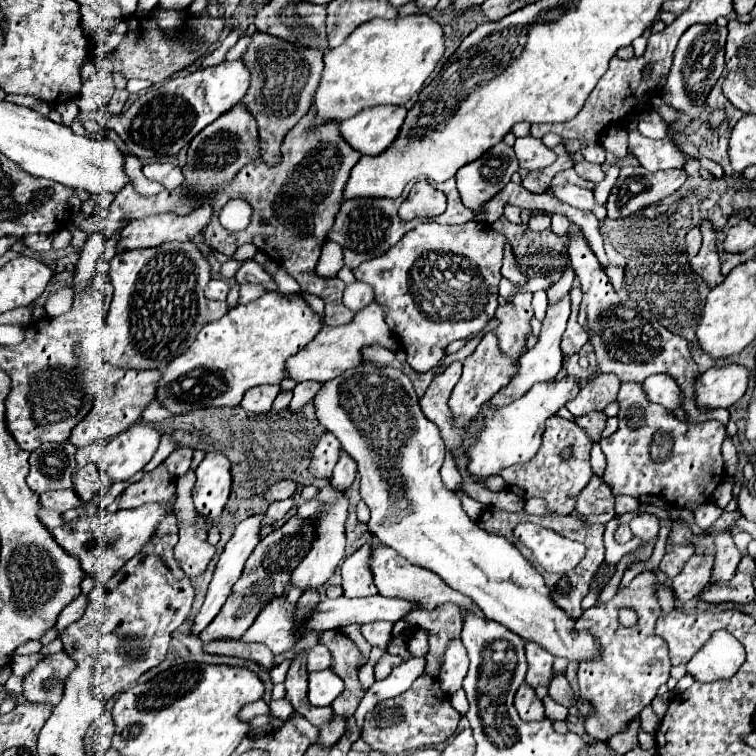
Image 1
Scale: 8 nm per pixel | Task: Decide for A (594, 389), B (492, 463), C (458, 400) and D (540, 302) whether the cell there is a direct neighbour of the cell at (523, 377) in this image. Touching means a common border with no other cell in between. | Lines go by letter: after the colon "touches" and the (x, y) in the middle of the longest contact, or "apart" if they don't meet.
A: apart
B: touches (520, 396)
C: touches (507, 381)
D: touches (545, 312)

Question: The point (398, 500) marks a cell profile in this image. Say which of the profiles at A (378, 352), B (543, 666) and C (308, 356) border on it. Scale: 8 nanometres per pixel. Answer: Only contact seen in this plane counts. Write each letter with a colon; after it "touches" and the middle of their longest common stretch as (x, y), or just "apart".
A: touches (377, 365)
B: touches (541, 647)
C: touches (341, 373)

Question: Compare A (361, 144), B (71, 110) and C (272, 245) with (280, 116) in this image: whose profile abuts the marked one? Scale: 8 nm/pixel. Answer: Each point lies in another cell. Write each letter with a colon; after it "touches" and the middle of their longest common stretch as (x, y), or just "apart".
A: apart
B: apart
C: touches (282, 142)

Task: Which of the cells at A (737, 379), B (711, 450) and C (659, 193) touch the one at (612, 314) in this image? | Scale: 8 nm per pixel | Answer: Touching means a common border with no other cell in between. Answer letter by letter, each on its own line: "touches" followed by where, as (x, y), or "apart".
A: touches (696, 405)
B: touches (706, 421)
C: apart

